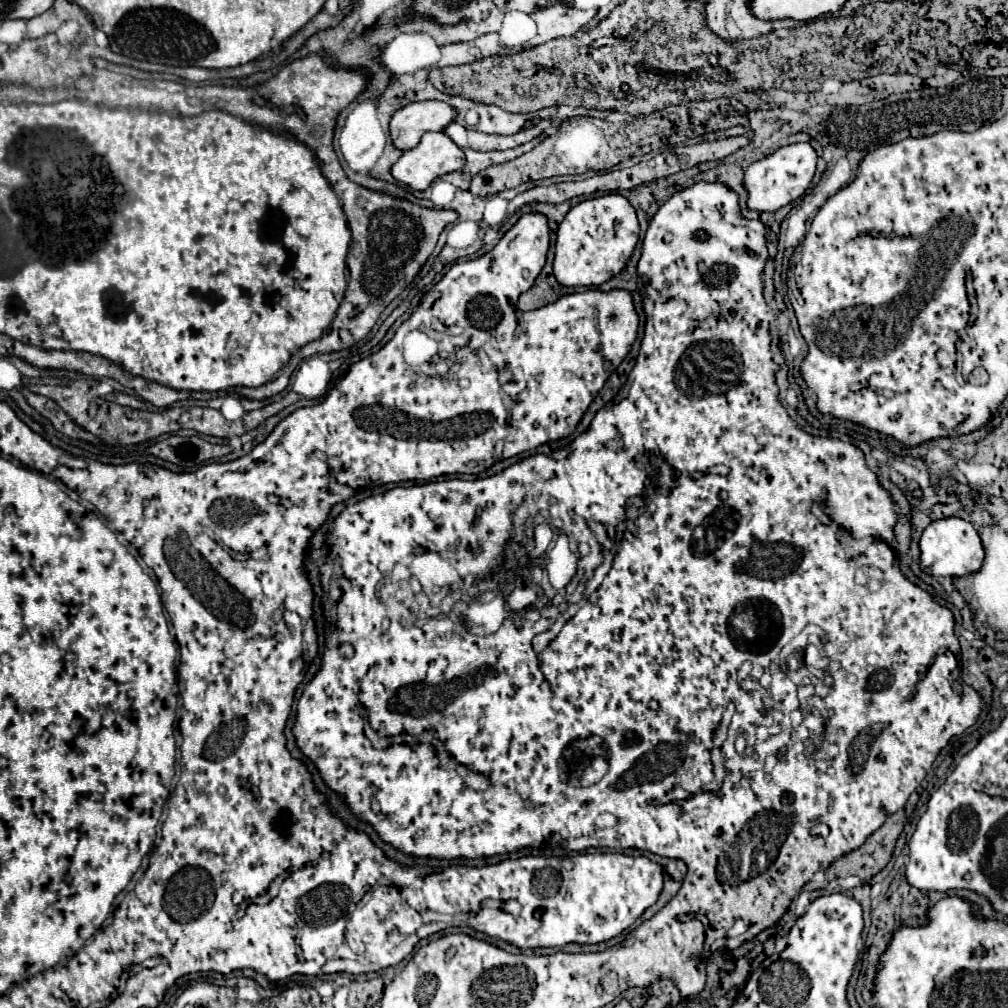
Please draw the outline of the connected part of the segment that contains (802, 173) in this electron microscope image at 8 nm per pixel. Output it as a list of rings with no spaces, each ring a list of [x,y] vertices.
[[[796,142],[784,148],[778,148],[774,154],[754,162],[748,170],[746,170],[746,178],[744,178],[744,186],[748,190],[748,208],[750,210],[760,210],[760,212],[774,212],[780,210],[782,206],[790,204],[792,200],[800,198],[800,194],[796,190],[800,190],[804,186],[810,188],[810,182],[814,178],[816,172],[816,160],[812,160],[810,156],[814,156],[814,148],[808,142]]]

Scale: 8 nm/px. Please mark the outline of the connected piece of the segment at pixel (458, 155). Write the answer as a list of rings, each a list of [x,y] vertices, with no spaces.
[[[426,132],[420,144],[412,150],[406,150],[400,156],[400,160],[392,166],[392,176],[408,184],[412,190],[426,190],[438,176],[444,176],[462,168],[464,168],[464,152],[444,132]]]

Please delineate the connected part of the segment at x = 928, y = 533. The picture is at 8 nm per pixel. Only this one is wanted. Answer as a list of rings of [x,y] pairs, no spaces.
[[[956,516],[932,522],[920,538],[920,550],[922,550],[922,556],[920,556],[922,570],[936,578],[968,576],[980,570],[984,562],[984,548],[976,528],[970,522],[964,522],[962,518],[956,518]]]

